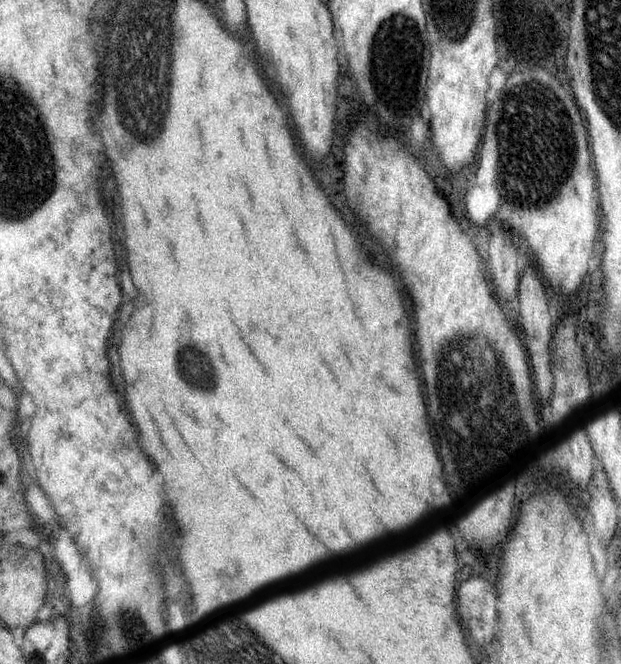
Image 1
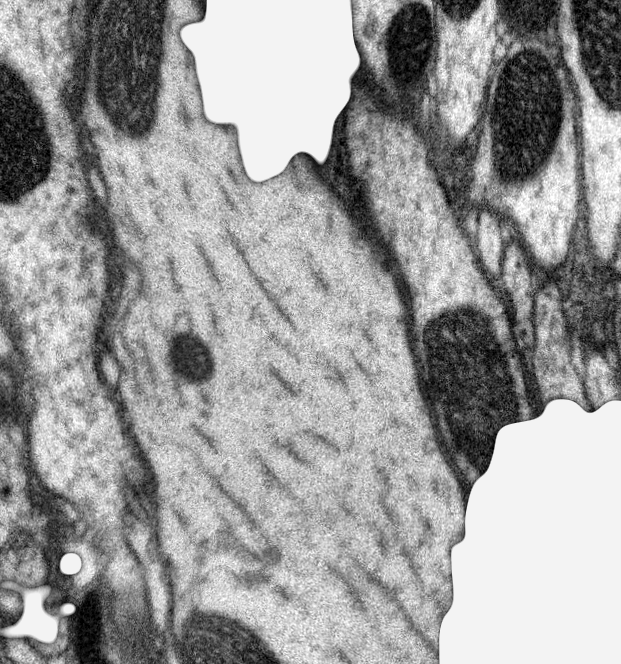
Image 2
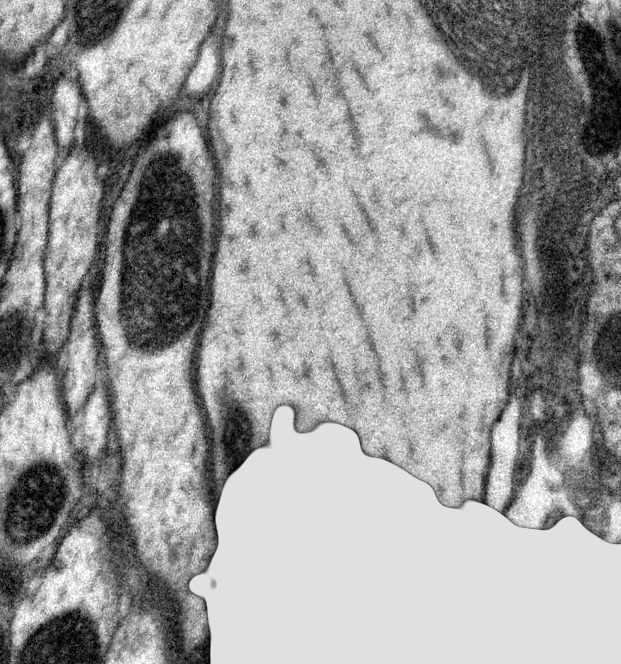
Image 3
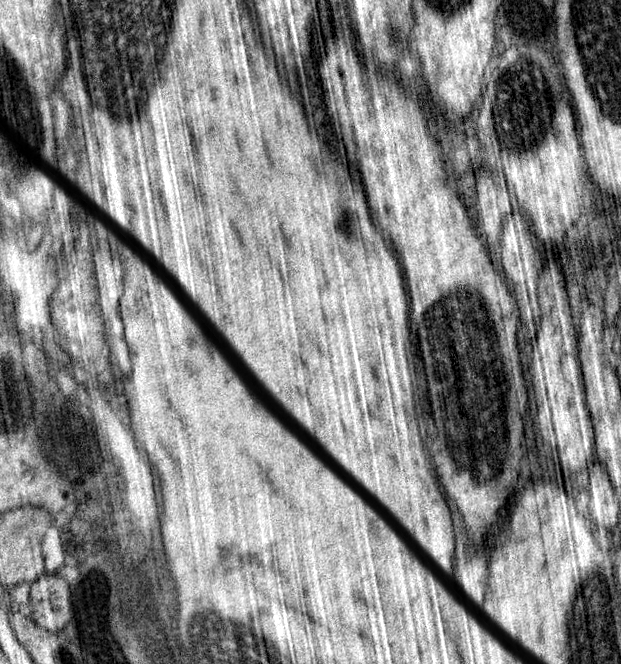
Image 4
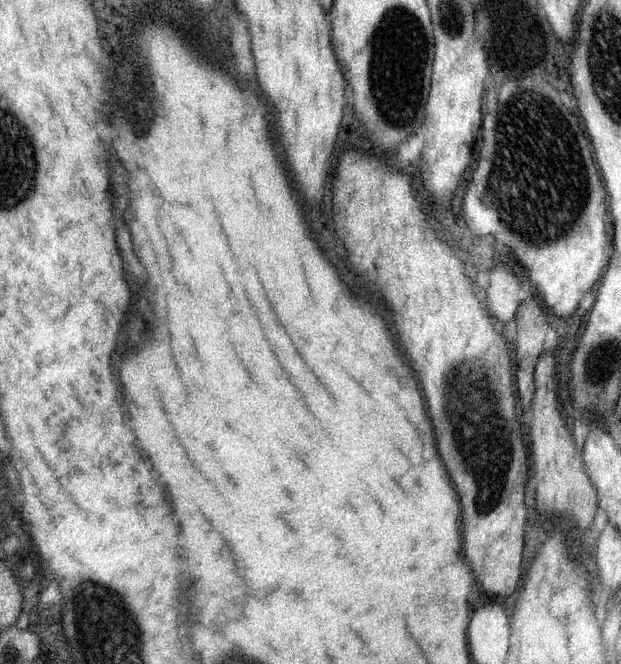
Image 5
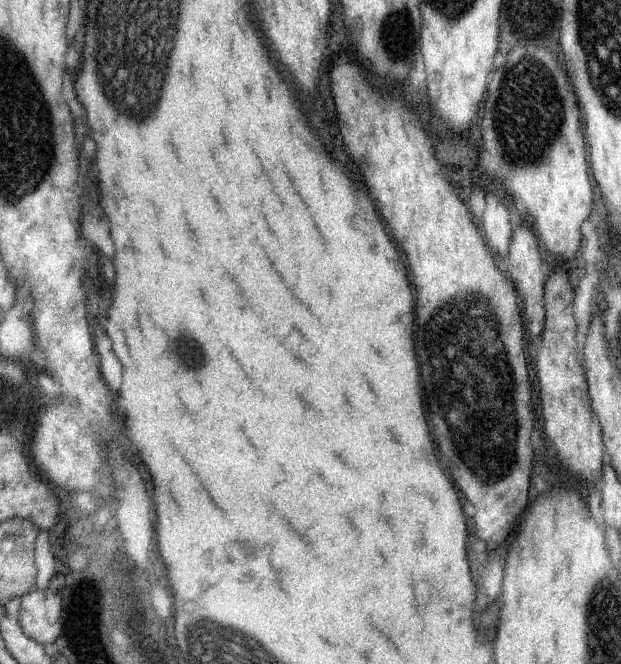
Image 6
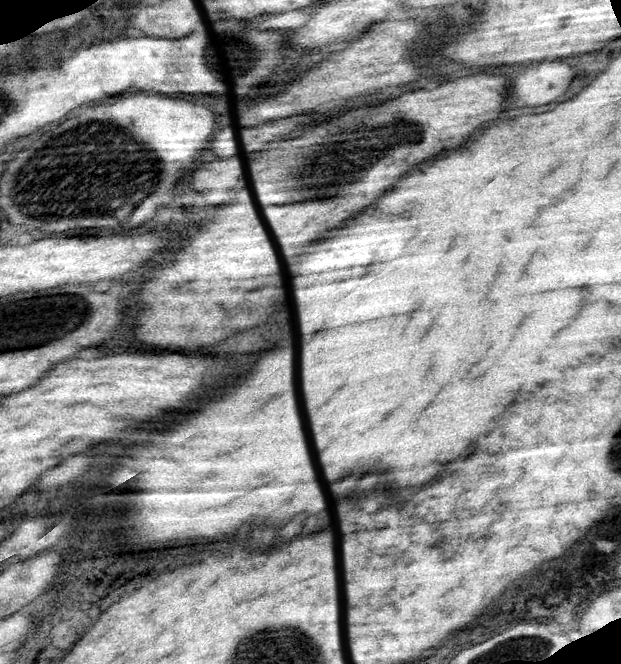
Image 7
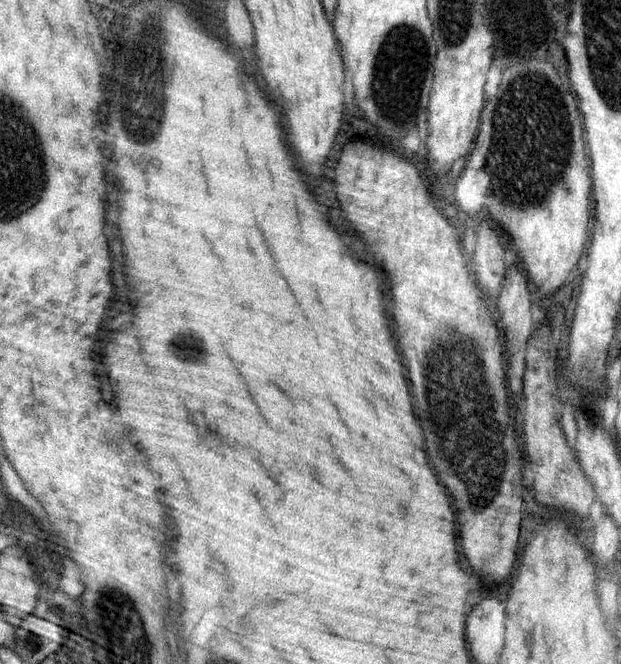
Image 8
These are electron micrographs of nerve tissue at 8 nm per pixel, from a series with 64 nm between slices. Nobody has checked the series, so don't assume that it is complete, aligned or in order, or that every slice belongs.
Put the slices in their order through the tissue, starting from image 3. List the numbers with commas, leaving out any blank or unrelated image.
3, 4, 6, 2, 1, 8, 5, 7

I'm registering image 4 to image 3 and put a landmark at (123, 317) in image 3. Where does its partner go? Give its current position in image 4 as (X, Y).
(488, 301)

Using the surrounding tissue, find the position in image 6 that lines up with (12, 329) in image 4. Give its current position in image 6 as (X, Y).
(3, 338)

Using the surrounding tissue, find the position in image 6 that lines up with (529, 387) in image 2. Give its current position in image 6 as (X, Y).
(531, 405)

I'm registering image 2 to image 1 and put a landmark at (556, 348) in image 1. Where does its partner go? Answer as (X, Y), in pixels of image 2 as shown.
(537, 320)

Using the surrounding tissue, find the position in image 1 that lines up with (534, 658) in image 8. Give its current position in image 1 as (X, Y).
(530, 655)

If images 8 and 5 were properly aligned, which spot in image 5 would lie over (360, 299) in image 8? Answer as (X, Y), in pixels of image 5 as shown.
(367, 318)

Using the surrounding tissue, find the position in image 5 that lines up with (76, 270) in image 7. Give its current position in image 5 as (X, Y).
(437, 137)

